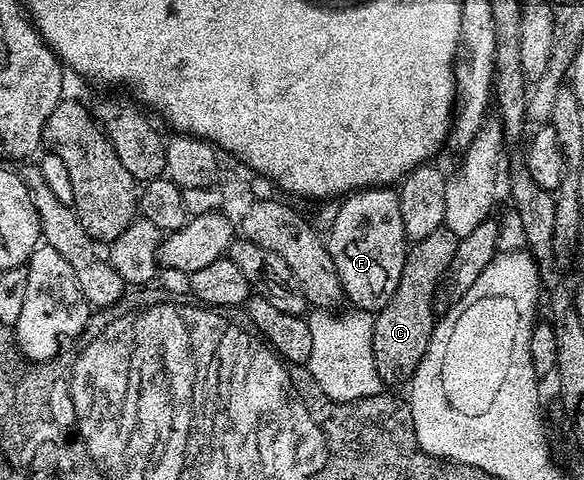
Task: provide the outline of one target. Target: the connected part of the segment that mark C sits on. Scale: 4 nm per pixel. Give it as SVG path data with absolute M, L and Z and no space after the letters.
M443 225L431 232L431 236L423 236L423 240L412 243L405 255L403 276L399 276L399 284L395 292L391 292L391 300L387 300L382 310L376 311L371 348L375 356L377 375L386 387L397 388L393 386L400 382L408 383L427 352L427 344L431 340L435 325L433 301L437 298L437 289L442 289L451 270L451 260L455 260L458 241L455 233Z

